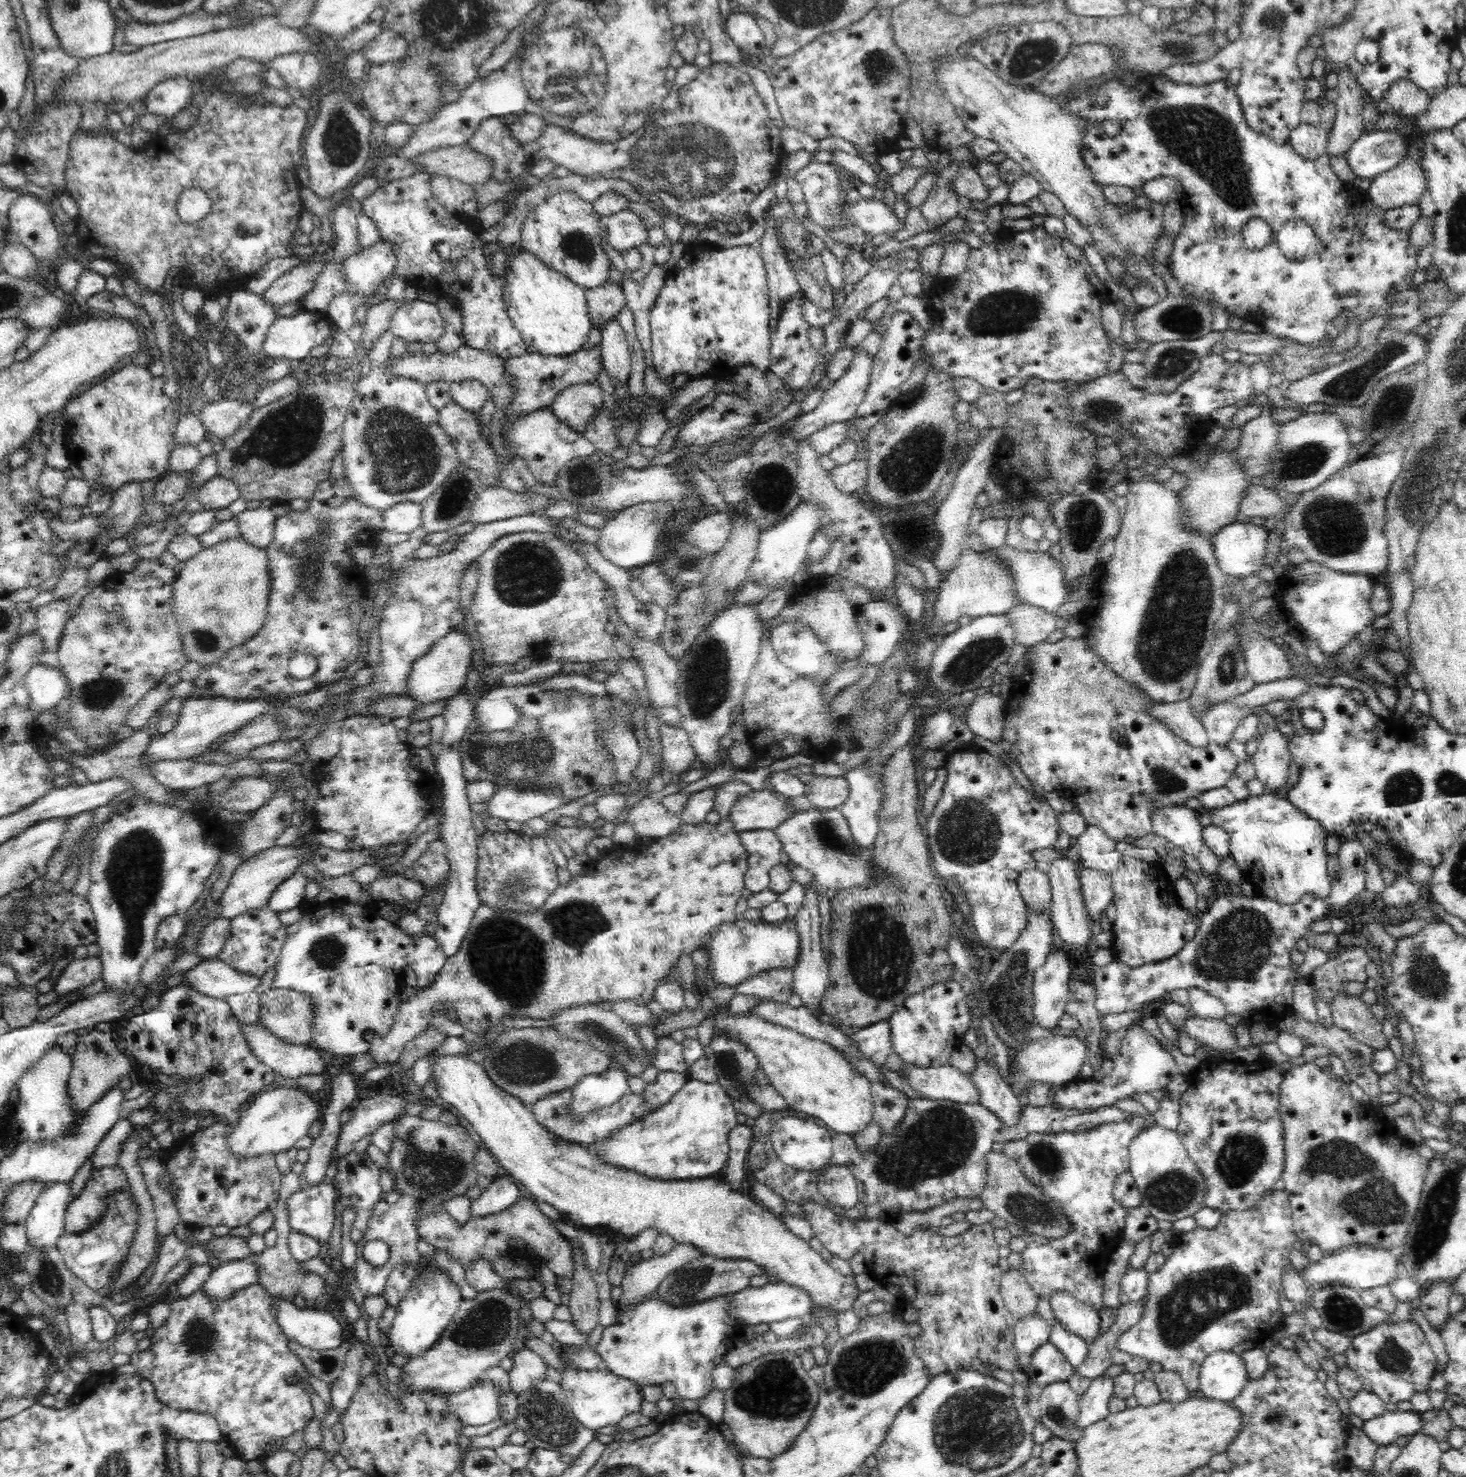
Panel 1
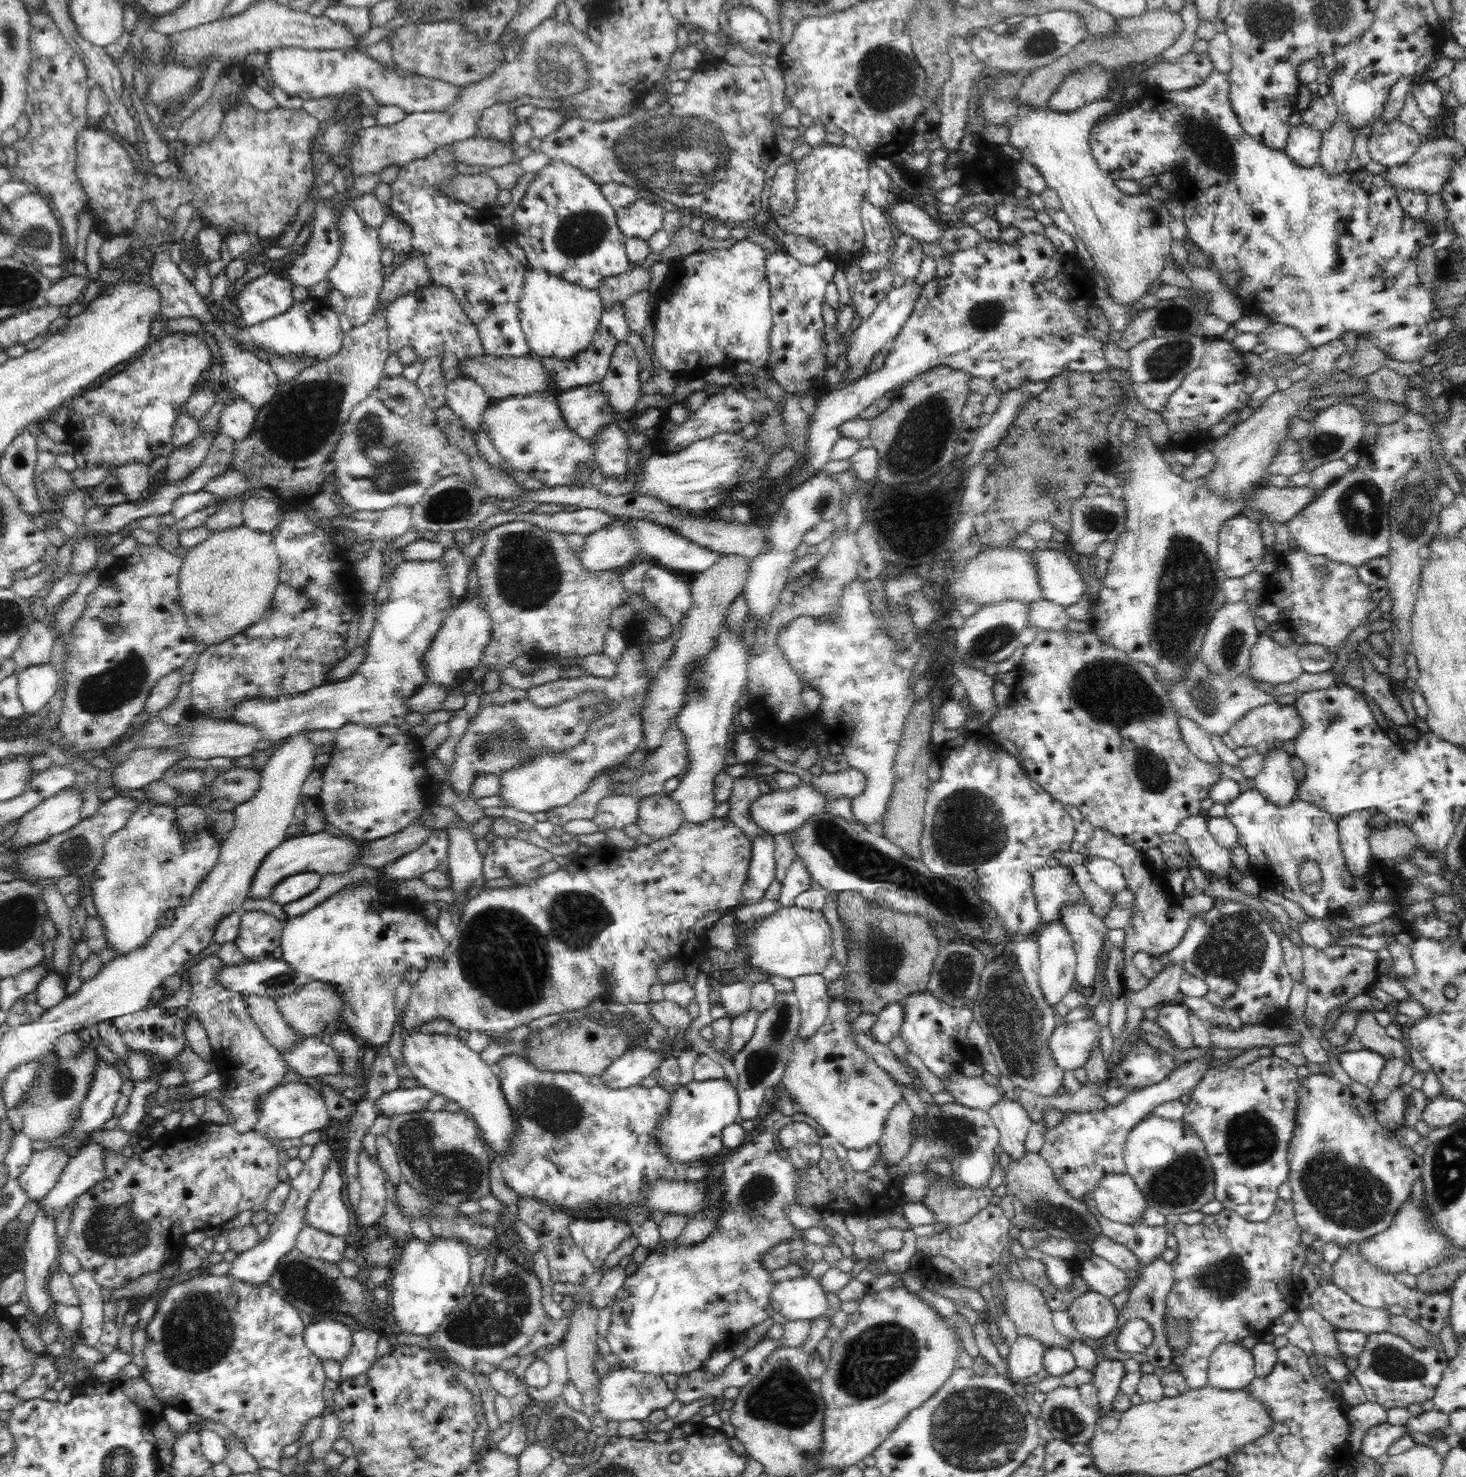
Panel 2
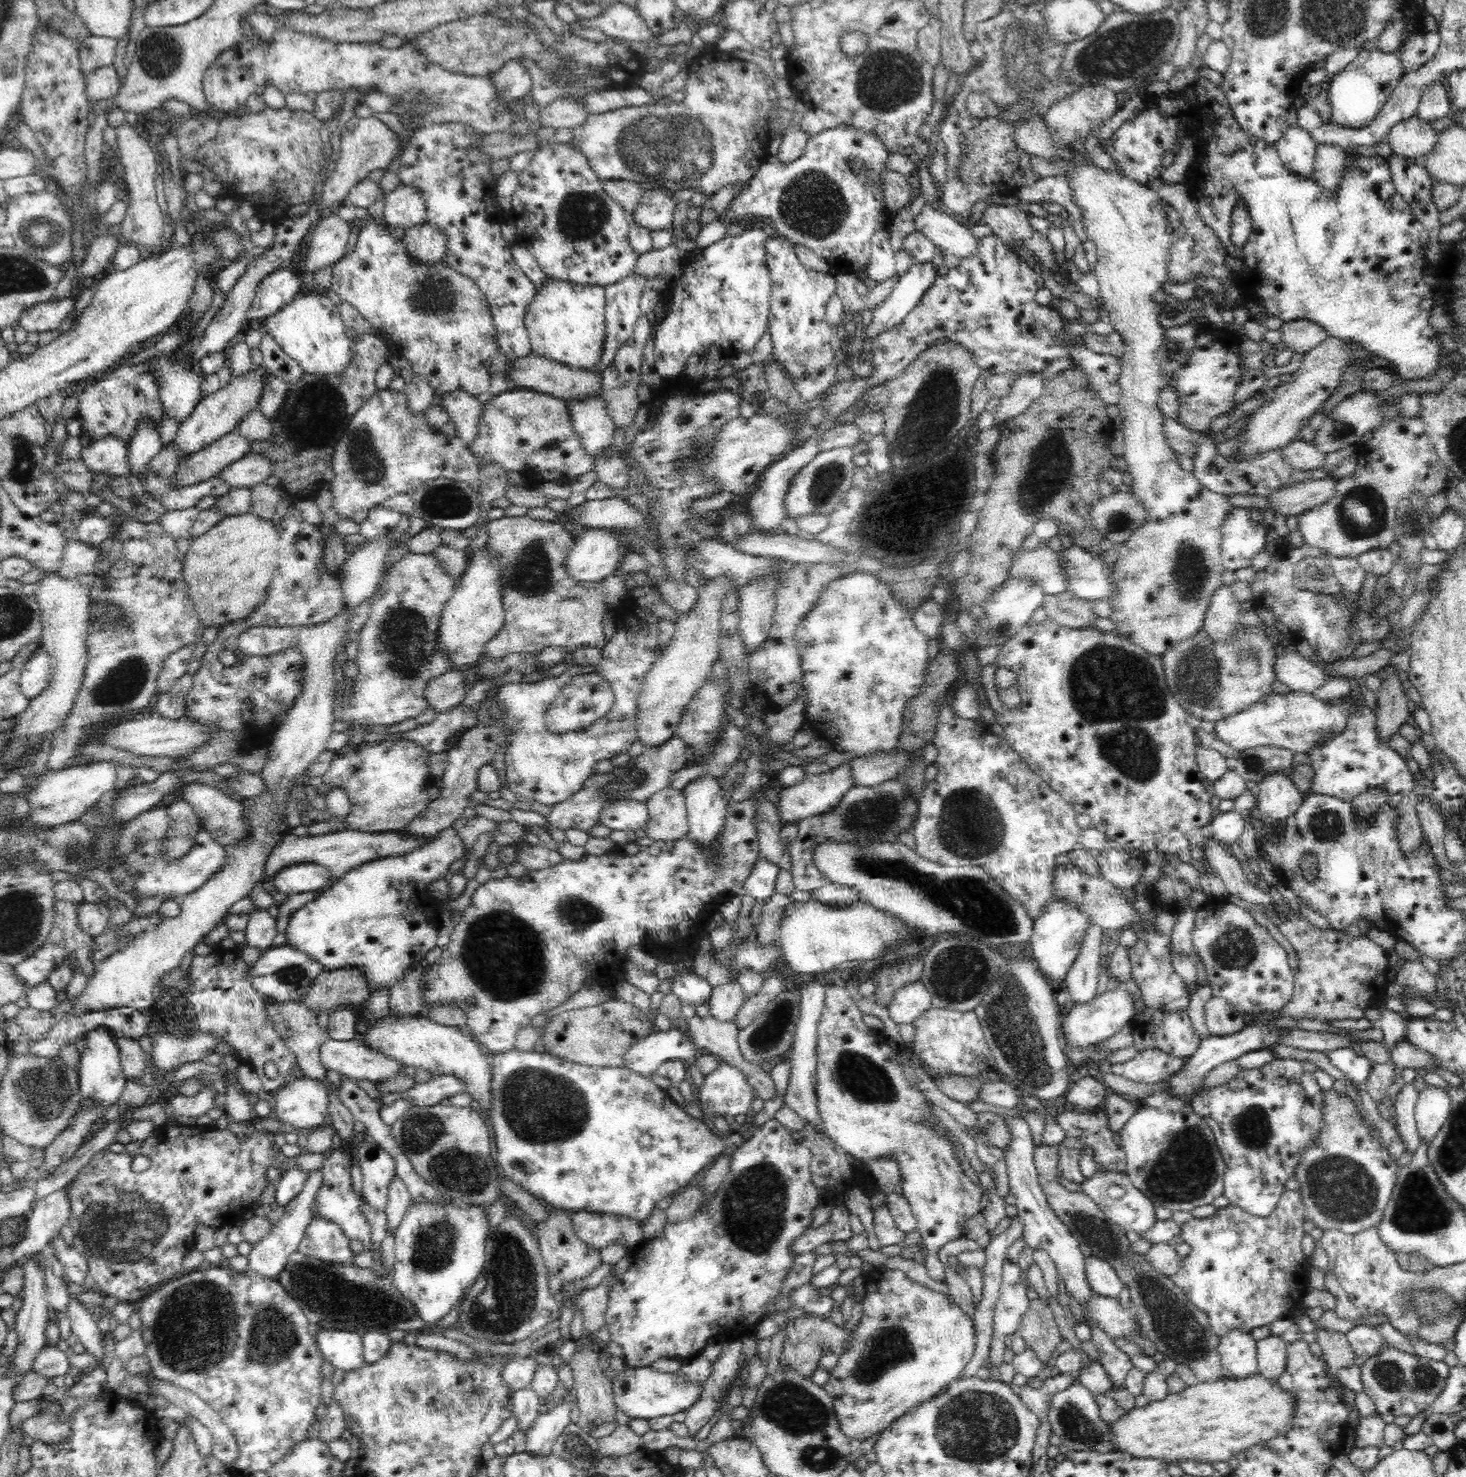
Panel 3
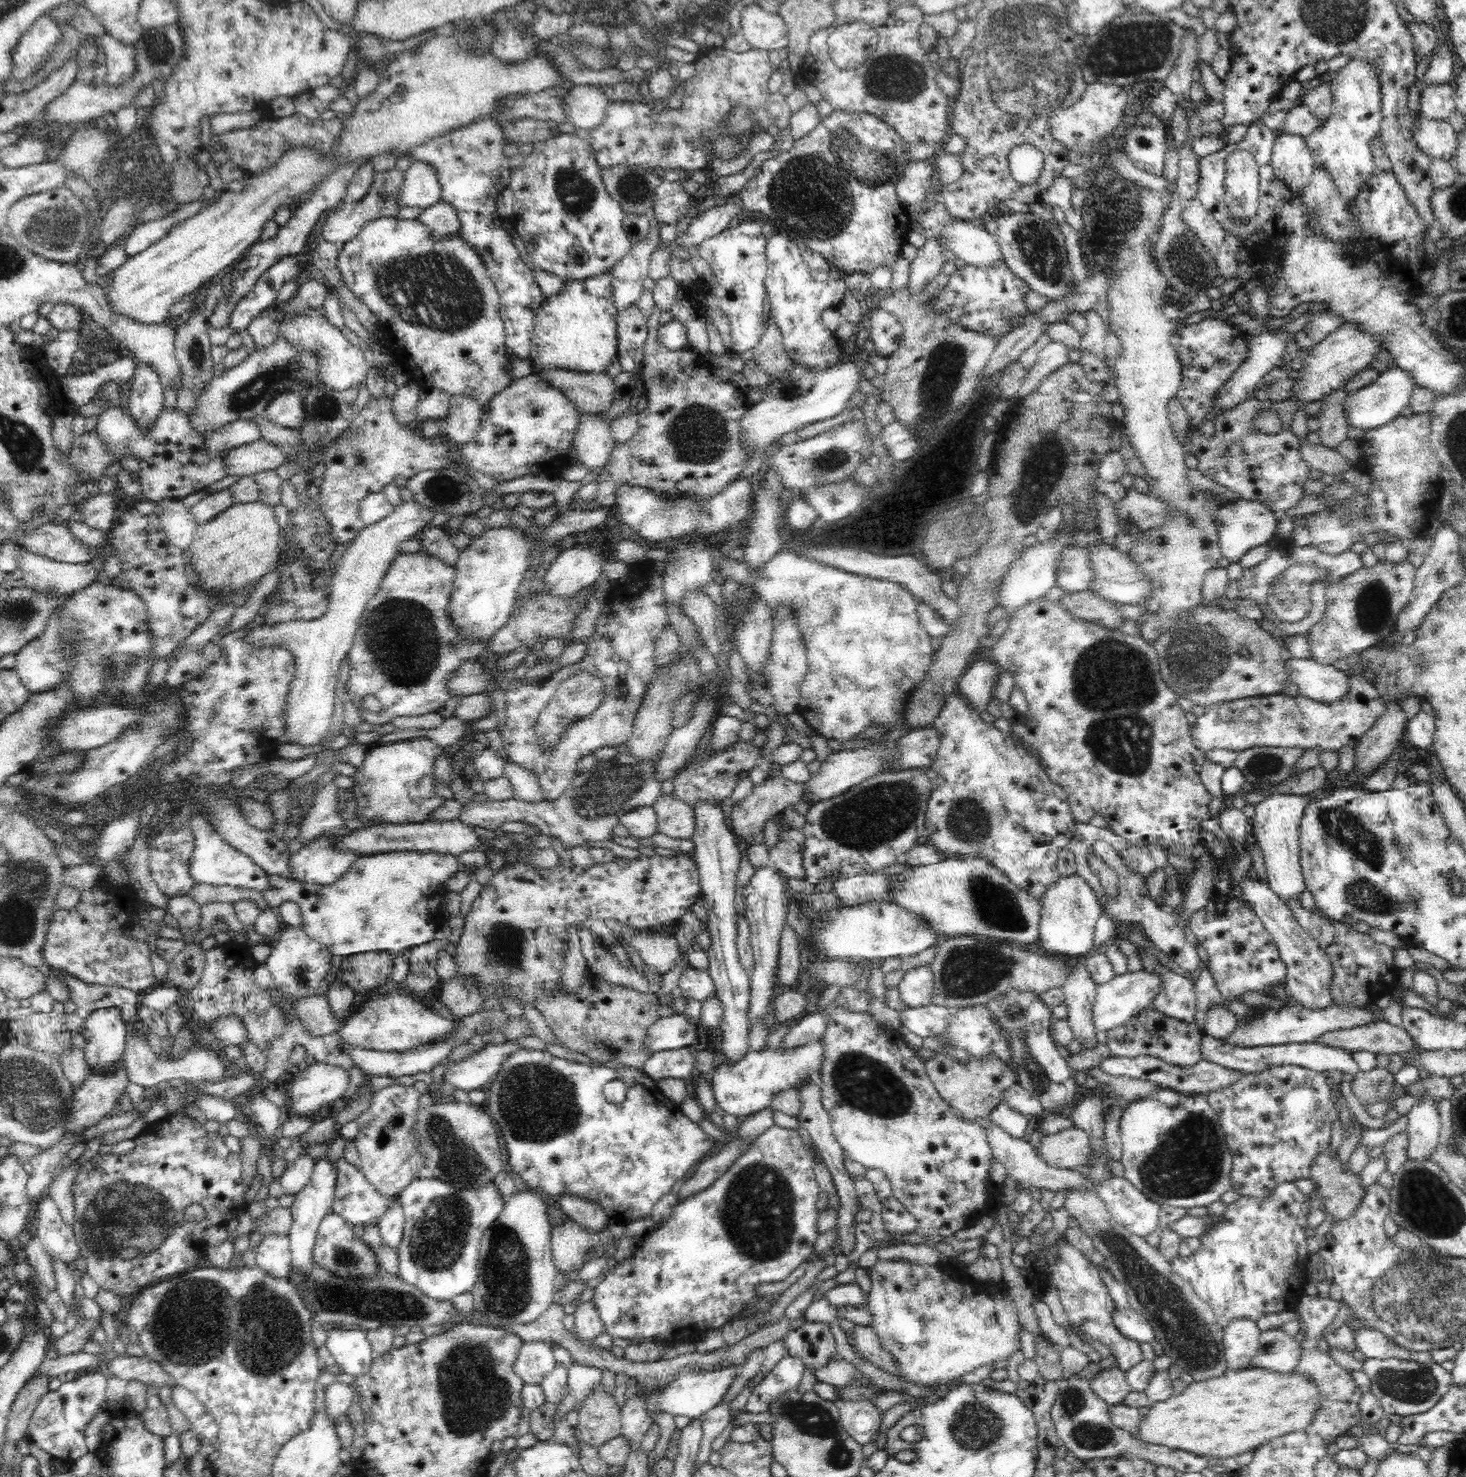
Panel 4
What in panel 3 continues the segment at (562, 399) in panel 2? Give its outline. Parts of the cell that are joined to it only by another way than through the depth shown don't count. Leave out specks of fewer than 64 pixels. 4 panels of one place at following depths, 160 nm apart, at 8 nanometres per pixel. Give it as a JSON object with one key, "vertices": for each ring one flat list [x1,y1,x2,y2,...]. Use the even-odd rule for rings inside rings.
{"vertices":[[602,395,588,396,584,400,566,401,574,432,581,448,594,458,613,443,616,425,607,413]]}

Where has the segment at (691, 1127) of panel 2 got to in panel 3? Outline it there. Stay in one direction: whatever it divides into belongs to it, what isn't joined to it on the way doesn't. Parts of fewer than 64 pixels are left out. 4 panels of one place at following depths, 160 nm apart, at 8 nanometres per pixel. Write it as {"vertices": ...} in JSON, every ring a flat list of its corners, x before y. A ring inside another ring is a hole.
{"vertices":[[722,1060,716,1070,705,1076,702,1088,695,1092,695,1100,701,1104,702,1123,708,1126,712,1126,716,1117,752,1114,752,1101,756,1097,744,1071]]}

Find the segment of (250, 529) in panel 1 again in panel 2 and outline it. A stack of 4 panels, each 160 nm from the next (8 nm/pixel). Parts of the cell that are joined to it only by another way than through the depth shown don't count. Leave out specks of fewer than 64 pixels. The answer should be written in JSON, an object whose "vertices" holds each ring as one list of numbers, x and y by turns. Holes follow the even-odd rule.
{"vertices":[[250,498,243,502,243,524,256,531,272,532,281,521,281,503,266,498]]}

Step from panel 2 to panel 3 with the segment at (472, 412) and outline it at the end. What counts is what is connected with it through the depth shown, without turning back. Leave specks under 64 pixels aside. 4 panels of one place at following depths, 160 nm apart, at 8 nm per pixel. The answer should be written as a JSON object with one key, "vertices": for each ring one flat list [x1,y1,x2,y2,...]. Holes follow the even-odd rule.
{"vertices":[[465,390,442,394,442,407,456,425,456,439,469,445,478,432,479,418,483,413,484,403]]}

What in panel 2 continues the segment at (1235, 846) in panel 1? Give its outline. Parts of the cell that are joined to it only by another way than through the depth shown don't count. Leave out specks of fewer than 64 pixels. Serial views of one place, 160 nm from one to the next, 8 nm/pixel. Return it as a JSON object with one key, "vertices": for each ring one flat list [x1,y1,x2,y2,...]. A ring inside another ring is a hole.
{"vertices":[[1254,788,1241,792,1225,807,1224,816,1236,826,1238,846,1243,847,1248,854,1248,871,1256,878,1259,886,1297,902,1311,918,1335,918,1340,910,1352,910,1358,904,1370,900,1398,904,1398,898,1406,894,1406,885,1402,885,1404,879,1399,878,1384,863,1371,860,1367,871,1357,877,1348,871,1339,842,1338,822,1316,803,1296,798,1286,806,1276,806],[1305,860,1315,860,1321,870,1323,883,1320,892,1314,895,1306,894,1299,884,1298,866]]}

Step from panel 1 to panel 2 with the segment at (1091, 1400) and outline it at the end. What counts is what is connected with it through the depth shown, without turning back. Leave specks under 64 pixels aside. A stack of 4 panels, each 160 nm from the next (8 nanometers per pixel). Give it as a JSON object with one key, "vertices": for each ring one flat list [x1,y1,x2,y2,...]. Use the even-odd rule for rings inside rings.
{"vertices":[[1106,1357,1099,1360,1095,1367,1092,1383,1098,1391,1098,1399,1100,1399,1098,1403,1102,1405,1100,1415,1112,1410,1113,1400,1120,1392,1120,1382,1124,1374,1126,1374,1126,1370,1122,1361,1106,1359]]}

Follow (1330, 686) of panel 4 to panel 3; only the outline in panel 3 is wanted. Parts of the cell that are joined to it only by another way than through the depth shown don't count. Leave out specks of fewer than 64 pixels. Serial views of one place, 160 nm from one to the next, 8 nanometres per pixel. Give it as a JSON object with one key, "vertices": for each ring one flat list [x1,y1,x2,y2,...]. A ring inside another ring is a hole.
{"vertices":[[1276,643,1274,673,1276,679,1286,684,1293,692,1313,693,1328,682,1324,669,1312,661,1306,660,1295,649,1282,647]]}

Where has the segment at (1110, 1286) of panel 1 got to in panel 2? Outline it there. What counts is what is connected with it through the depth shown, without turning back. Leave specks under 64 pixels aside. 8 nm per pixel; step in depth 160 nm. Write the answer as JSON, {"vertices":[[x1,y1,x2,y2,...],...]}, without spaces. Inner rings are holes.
{"vertices":[[1089,1290,1075,1298,1068,1313,1074,1328,1083,1336,1102,1339,1117,1330,1119,1312,1110,1297]]}

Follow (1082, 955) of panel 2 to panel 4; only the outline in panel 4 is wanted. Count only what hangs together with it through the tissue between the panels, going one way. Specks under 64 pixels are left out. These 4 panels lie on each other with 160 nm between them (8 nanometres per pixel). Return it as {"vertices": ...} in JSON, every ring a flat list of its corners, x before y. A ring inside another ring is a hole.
{"vertices":[[1083,956,1076,961,1061,990,1065,994,1063,1004,1067,1006,1067,1021,1074,1038,1083,1044,1084,1049,1090,1049,1100,1043,1101,1035,1096,1032,1092,1014,1097,986,1084,961]]}

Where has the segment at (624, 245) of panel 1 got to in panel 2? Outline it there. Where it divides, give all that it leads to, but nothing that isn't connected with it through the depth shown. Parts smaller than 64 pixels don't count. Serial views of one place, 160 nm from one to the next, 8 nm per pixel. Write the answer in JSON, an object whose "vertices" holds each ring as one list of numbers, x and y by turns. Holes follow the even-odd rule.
{"vertices":[[636,199,628,208,617,211,617,226,626,238,650,238,664,229,664,206,644,199]]}

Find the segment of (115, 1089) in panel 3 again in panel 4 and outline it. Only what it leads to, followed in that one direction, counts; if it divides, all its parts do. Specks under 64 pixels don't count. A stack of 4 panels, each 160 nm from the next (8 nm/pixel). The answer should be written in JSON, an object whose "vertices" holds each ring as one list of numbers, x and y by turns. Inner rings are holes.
{"vertices":[[116,1006,99,1008,89,1014,81,1032,86,1041,83,1048,88,1072,111,1073,125,1050,128,1028]]}

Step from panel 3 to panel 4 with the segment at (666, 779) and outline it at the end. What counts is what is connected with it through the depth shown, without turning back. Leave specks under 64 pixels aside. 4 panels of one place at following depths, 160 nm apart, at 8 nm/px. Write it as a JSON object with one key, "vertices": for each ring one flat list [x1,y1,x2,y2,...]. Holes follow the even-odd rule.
{"vertices":[[627,753,600,760,592,771,581,771,572,778,572,784,556,799,528,802,514,797,508,800,470,800,463,804,459,819,470,826,495,831,504,822,525,822,537,826,540,835,558,837,566,852,578,846,590,849,588,842,610,841,615,837,612,828,618,824,622,812,642,806,654,806,663,794,656,779,656,762,636,761]]}

